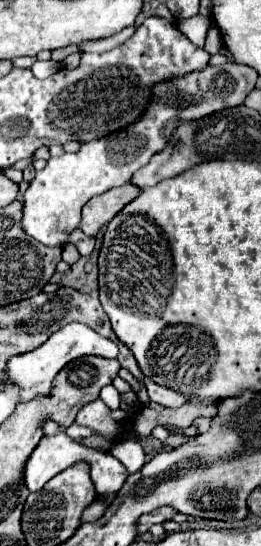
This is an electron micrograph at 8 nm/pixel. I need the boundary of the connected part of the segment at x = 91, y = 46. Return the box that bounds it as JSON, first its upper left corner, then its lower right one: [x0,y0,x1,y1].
[80,25,136,53]

